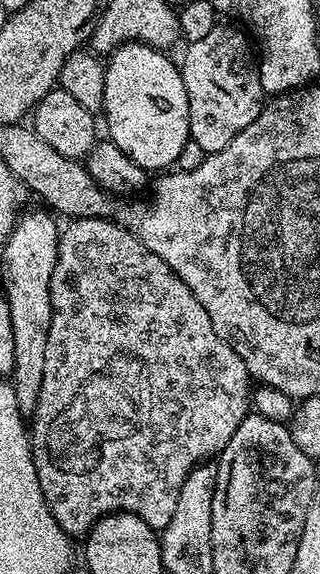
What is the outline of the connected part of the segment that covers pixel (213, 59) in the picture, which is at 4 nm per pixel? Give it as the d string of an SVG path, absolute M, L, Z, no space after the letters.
M215 24L204 40L189 43L180 61L184 88L188 92L190 141L200 144L206 155L228 148L256 120L264 105L255 51L254 54L250 51L249 40L236 27L222 25Z

